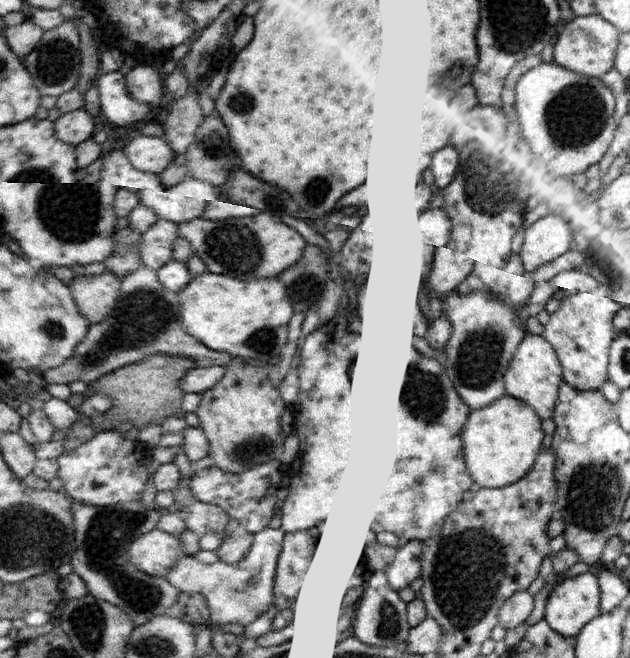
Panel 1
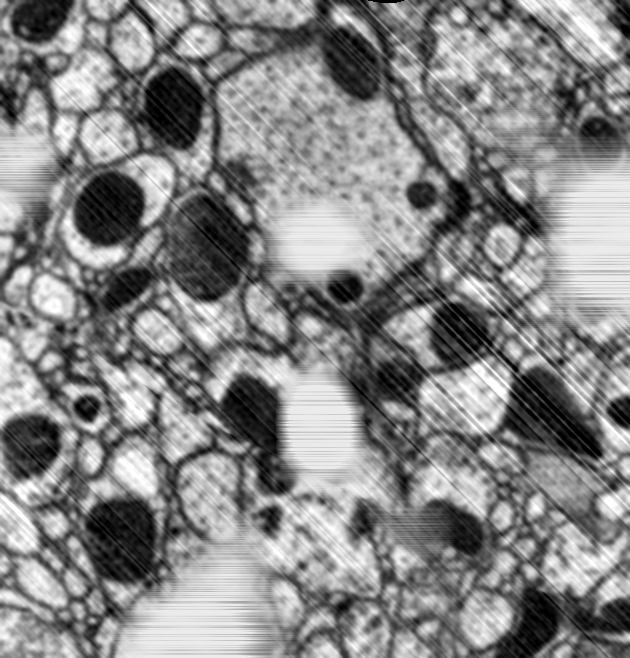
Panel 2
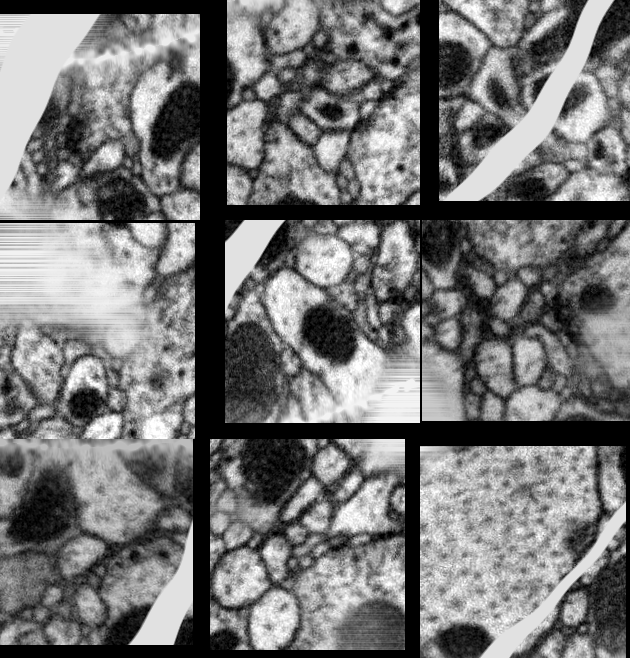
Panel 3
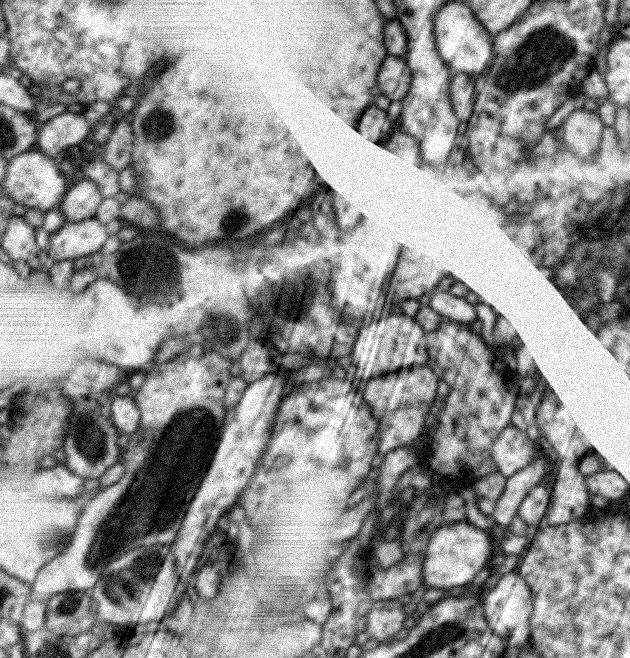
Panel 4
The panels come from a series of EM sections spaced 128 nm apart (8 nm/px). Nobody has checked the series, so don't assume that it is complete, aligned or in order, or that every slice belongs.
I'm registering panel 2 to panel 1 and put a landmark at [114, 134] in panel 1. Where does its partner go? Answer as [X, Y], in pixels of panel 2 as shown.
[533, 221]

